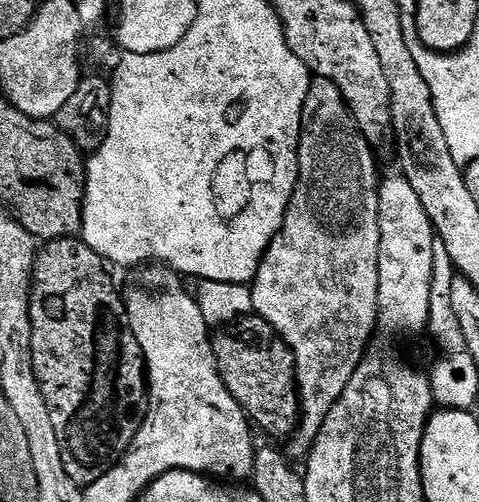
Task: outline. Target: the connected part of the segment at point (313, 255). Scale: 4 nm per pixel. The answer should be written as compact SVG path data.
M314 78L309 85L307 101L303 101L303 113L301 114L301 144L297 150L299 153L299 177L295 185L295 193L289 202L289 208L285 214L285 220L281 231L271 241L271 245L259 269L252 281L253 310L260 318L265 319L277 330L277 334L285 340L293 355L297 359L297 389L299 392L299 426L295 434L288 440L288 454L294 460L304 460L313 450L317 437L325 427L327 413L339 401L339 397L347 389L351 377L356 373L357 367L366 358L365 350L373 339L373 330L378 330L377 302L379 301L379 174L377 175L377 163L373 160L374 148L363 137L363 133L357 128L357 122L353 119L349 107L345 104L344 97L339 89L331 81Z

